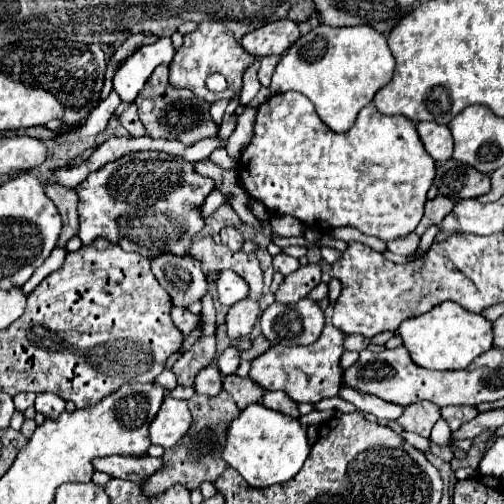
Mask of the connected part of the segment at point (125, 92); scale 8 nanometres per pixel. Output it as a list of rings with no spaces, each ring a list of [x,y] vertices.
[[[161,37],[153,45],[145,45],[137,49],[113,77],[113,89],[121,95],[121,101],[131,103],[135,95],[143,89],[155,67],[171,65],[175,49],[171,45],[171,37]]]

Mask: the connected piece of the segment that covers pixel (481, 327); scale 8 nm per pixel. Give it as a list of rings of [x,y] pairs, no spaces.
[[[445,301],[427,311],[425,315],[403,321],[397,333],[403,337],[403,345],[407,347],[411,359],[425,369],[435,371],[465,369],[473,363],[473,359],[477,359],[479,355],[489,351],[489,347],[493,347],[491,323],[483,315],[469,313],[453,301]]]

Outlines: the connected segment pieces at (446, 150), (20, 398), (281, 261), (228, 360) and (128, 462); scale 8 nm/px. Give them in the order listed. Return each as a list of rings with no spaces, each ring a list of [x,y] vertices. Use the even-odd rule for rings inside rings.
[[[417,123],[417,131],[419,131],[419,137],[421,137],[427,153],[437,163],[445,163],[453,157],[453,135],[447,125]]]
[[[17,393],[17,395],[13,397],[13,401],[15,401],[17,411],[25,411],[29,405],[33,405],[35,393]]]
[[[279,253],[279,255],[273,257],[273,267],[275,267],[275,271],[279,271],[283,275],[289,275],[289,273],[293,273],[293,271],[299,269],[299,261],[295,257]]]
[[[227,347],[219,357],[217,357],[217,367],[221,375],[233,375],[239,367],[239,351],[235,347]]]
[[[101,457],[93,459],[95,471],[103,471],[111,477],[129,479],[129,481],[143,481],[143,477],[153,475],[155,471],[161,471],[163,463],[161,457]]]

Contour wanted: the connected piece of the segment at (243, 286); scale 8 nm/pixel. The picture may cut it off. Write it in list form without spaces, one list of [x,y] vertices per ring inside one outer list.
[[[221,271],[217,279],[217,297],[221,305],[235,305],[237,301],[247,297],[247,283],[233,271]]]

